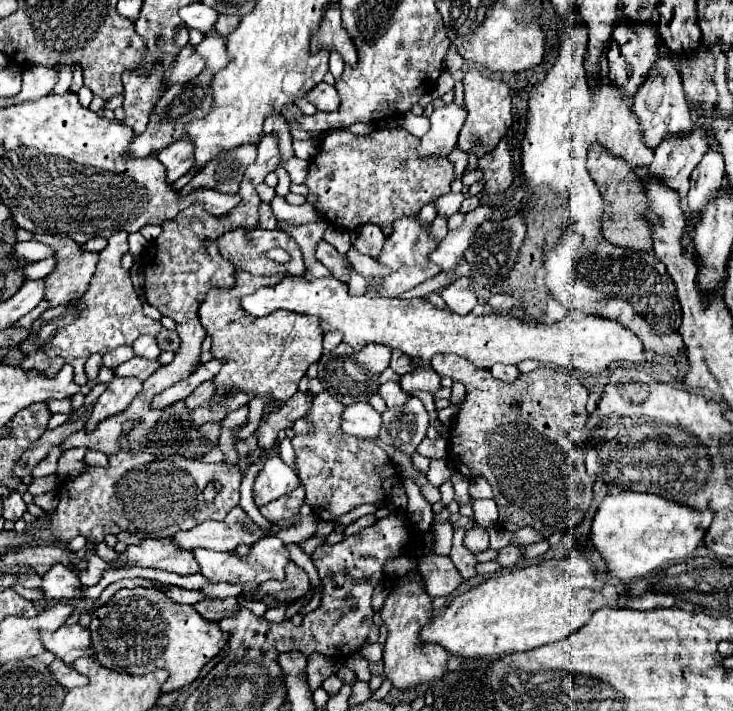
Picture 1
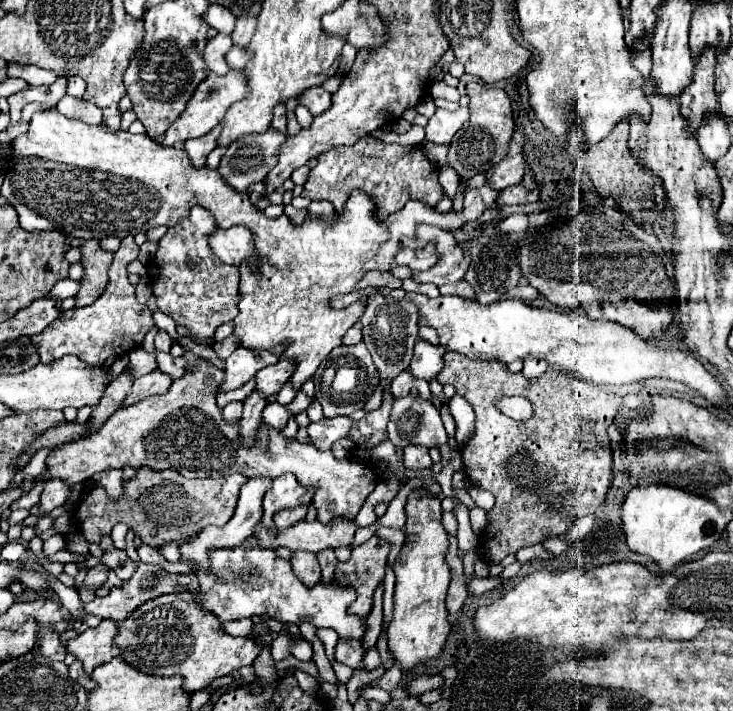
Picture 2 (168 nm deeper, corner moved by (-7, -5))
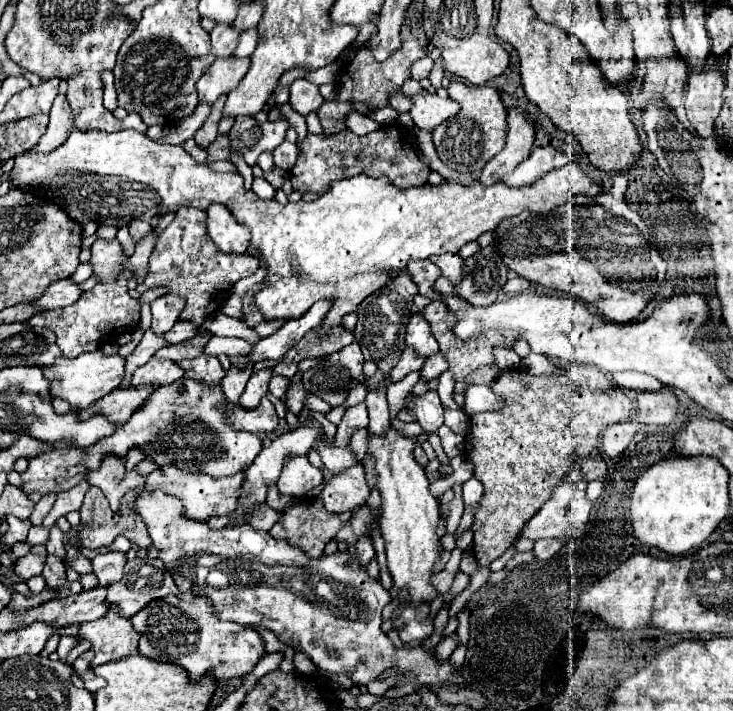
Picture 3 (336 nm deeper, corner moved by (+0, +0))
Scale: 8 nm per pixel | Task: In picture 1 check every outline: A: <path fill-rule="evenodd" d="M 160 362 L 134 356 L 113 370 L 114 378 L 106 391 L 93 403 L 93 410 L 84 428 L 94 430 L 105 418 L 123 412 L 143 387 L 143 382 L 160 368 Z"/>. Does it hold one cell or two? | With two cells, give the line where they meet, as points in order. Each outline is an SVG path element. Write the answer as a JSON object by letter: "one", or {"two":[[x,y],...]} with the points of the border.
{"A":{"two":[[115,375],[134,376],[142,382]]}}

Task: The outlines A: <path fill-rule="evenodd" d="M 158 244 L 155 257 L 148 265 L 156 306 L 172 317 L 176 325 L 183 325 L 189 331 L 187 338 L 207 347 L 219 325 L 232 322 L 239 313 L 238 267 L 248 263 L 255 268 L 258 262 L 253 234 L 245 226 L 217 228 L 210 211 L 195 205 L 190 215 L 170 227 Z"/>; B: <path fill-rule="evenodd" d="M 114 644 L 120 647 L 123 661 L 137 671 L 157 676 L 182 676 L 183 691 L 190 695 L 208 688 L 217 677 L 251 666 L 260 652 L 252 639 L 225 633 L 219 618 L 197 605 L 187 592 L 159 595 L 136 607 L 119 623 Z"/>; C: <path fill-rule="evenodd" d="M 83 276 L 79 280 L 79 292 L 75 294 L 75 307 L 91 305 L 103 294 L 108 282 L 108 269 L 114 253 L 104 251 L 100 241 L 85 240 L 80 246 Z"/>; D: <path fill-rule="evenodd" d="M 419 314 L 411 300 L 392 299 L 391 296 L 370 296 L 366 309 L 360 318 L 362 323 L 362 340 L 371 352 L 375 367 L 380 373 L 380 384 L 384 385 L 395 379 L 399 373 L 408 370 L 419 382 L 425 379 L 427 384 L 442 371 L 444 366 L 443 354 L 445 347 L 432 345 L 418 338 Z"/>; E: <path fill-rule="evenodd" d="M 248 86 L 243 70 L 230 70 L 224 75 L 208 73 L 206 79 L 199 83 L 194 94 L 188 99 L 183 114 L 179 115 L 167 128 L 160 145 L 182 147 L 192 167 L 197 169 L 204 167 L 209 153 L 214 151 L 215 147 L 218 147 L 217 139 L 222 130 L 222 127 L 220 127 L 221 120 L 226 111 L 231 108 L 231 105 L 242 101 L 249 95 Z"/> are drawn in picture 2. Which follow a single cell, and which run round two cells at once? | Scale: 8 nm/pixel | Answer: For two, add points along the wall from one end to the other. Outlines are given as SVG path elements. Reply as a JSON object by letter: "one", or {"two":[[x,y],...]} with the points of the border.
{"A":{"two":[[218,228],[208,237],[208,245],[222,263],[232,264],[237,267]]},"B":"one","C":"one","D":{"two":[[418,338],[413,345],[408,369]]},"E":{"two":[[219,125],[215,125],[201,136],[189,138],[183,146]]}}

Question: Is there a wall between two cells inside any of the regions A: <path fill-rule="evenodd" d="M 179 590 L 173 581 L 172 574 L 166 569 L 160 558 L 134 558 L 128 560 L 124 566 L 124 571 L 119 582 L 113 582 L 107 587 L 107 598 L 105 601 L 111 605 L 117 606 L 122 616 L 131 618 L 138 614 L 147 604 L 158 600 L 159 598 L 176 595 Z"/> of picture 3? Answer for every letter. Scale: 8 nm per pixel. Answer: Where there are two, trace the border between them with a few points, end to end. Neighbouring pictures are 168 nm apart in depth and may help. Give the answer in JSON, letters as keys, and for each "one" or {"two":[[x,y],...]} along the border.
{"A":"one"}

